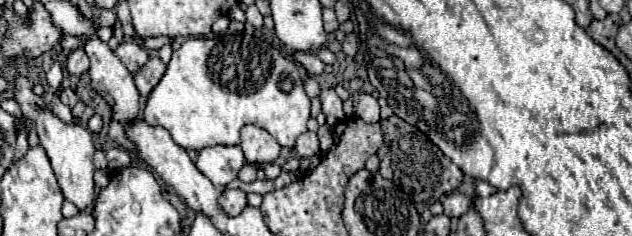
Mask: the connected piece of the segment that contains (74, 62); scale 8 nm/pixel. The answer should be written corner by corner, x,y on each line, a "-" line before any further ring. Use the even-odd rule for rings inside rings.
79,47
73,53
69,53
69,57
65,59
65,69
69,71
69,75
81,75
89,69
89,57
87,53

